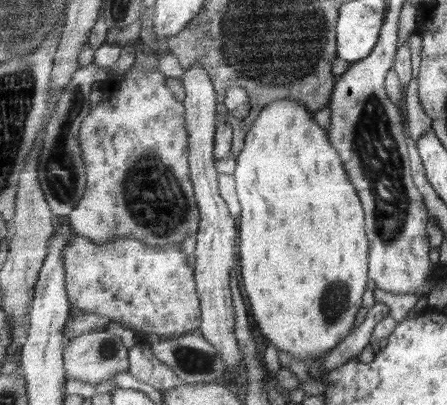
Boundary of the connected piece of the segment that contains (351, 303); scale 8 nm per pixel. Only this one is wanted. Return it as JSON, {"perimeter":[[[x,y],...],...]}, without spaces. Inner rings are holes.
{"perimeter":[[[275,101],[269,105],[256,119],[246,137],[245,147],[241,155],[236,159],[236,188],[242,205],[242,220],[239,222],[241,247],[239,247],[239,257],[241,257],[240,268],[243,269],[243,283],[245,294],[252,307],[252,315],[260,328],[261,334],[269,340],[269,344],[275,349],[286,351],[292,356],[304,362],[312,362],[317,358],[327,356],[333,348],[336,348],[356,326],[357,314],[363,307],[363,300],[367,289],[367,279],[370,272],[370,242],[365,231],[365,211],[361,205],[361,199],[349,181],[349,175],[343,167],[343,161],[337,153],[337,149],[331,145],[328,130],[325,130],[317,121],[313,119],[313,114],[309,113],[303,105],[297,101]]]}

